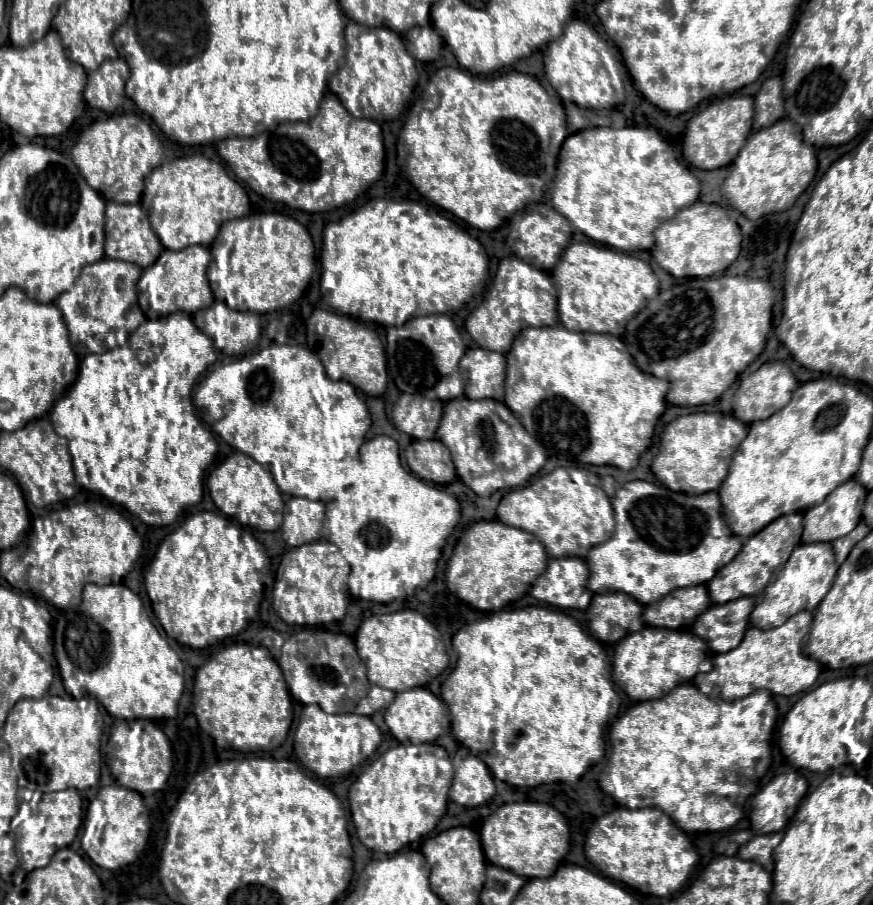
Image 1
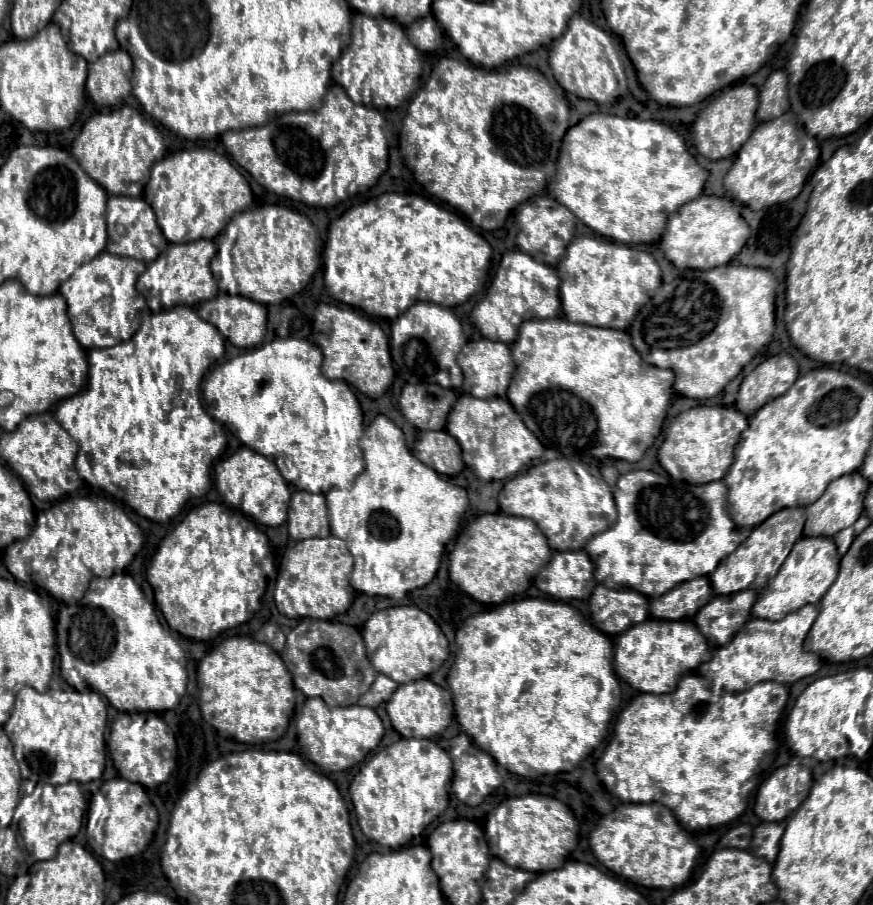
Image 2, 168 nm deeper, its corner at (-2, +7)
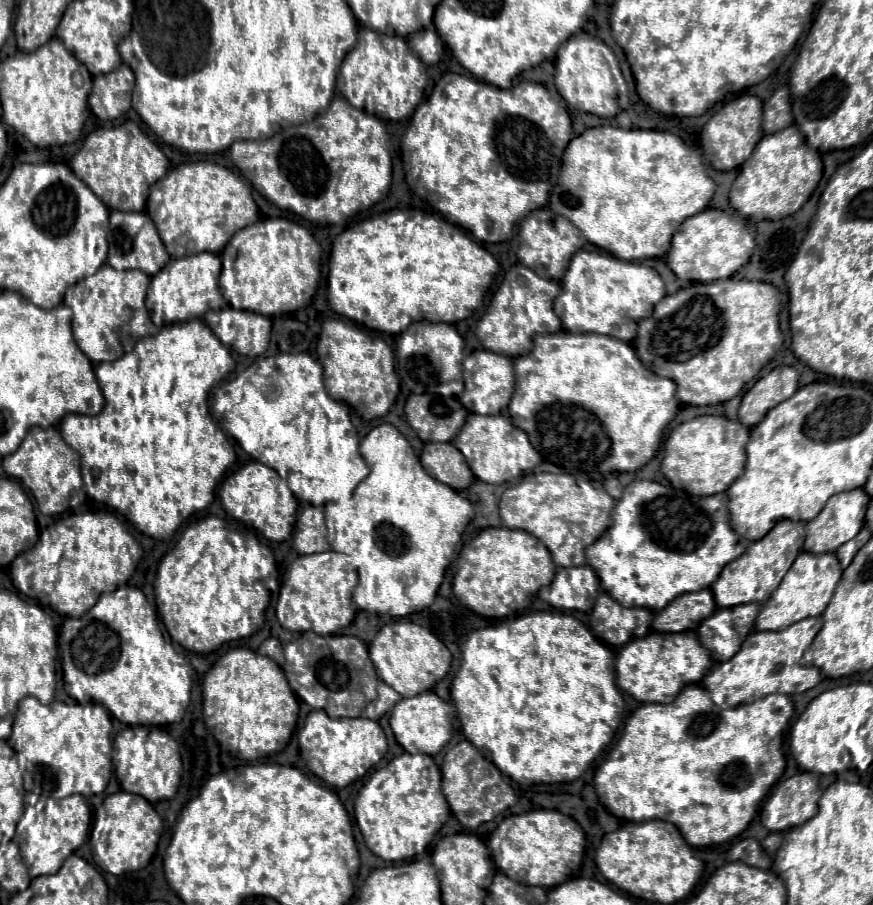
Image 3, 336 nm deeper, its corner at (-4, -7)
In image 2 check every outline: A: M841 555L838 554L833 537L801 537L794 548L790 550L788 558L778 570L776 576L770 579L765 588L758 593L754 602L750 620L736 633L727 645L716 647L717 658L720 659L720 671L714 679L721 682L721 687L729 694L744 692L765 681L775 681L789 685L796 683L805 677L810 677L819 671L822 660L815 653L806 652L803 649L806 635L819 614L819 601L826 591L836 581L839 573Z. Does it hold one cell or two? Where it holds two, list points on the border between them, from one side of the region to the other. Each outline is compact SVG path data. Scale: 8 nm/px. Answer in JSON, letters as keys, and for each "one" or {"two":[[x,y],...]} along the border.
{"A":{"two":[[817,605],[815,603],[804,604],[779,620],[752,617]]}}

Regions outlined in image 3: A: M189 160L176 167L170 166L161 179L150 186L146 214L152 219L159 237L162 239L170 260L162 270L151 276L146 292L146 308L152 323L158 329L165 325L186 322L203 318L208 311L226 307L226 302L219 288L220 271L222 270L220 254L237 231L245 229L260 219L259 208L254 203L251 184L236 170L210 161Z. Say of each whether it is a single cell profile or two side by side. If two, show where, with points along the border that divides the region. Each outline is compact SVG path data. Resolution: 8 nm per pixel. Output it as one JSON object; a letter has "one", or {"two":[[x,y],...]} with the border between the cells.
{"A":{"two":[[219,255],[215,252],[202,250],[179,258],[171,258]]}}

